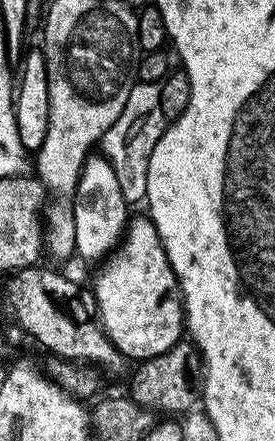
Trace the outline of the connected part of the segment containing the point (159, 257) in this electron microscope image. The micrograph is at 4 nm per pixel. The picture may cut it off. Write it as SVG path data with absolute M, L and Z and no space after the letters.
M146 215L130 221L118 248L102 261L99 273L95 276L95 310L97 319L103 325L103 332L119 349L128 361L142 362L157 354L165 354L174 344L180 343L185 336L185 313L183 295L179 293L179 283L173 266L163 249L163 239L157 234L155 223Z

